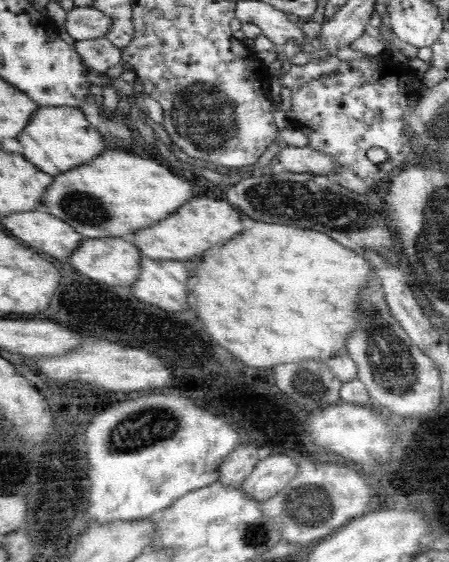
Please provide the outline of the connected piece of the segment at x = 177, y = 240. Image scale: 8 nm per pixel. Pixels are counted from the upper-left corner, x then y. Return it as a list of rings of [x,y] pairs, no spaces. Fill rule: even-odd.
[[[195,197],[174,215],[169,220],[163,220],[161,224],[134,234],[134,244],[144,256],[156,261],[174,260],[189,264],[195,256],[203,256],[205,252],[208,254],[215,247],[222,247],[246,231],[240,208],[232,205],[225,197]]]

